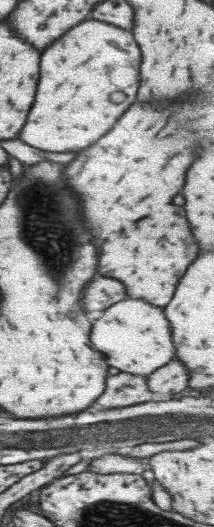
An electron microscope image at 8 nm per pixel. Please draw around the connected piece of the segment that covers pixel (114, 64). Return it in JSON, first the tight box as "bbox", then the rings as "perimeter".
{"bbox":[17,19,139,153],"perimeter":[[[95,19],[83,21],[71,31],[63,33],[51,47],[41,53],[39,61],[39,83],[35,91],[35,101],[27,119],[17,134],[17,139],[41,151],[65,153],[91,145],[105,131],[111,129],[115,119],[133,103],[139,85],[139,49],[129,31],[113,27],[109,23],[99,23]]]}

